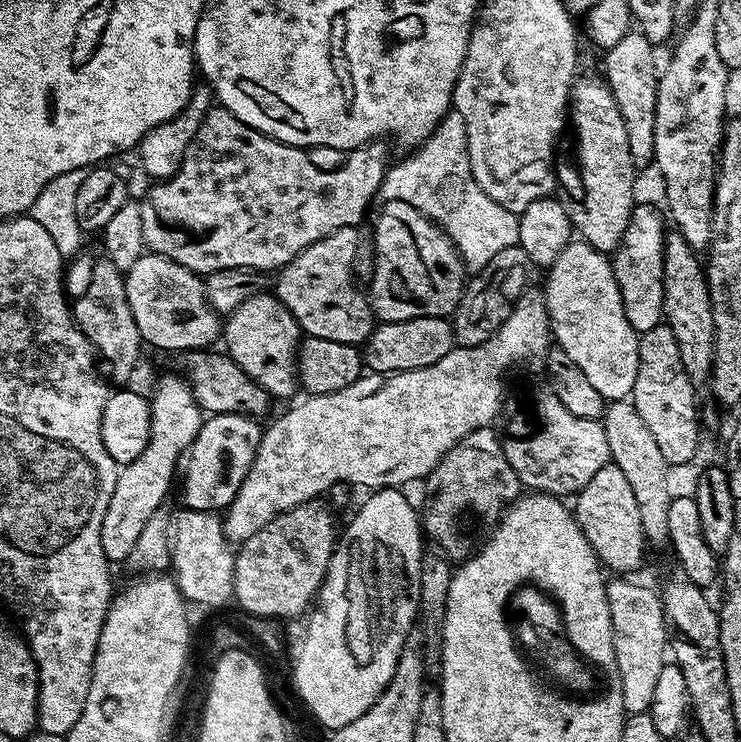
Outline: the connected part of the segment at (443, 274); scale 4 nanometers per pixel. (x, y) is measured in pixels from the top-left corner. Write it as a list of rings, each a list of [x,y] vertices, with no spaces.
[[[386,200],[379,205],[380,213],[376,216],[376,229],[370,236],[374,245],[374,263],[370,279],[370,303],[372,314],[380,322],[402,322],[410,318],[423,316],[451,317],[456,311],[460,297],[464,295],[466,269],[460,263],[460,255],[448,240],[446,233],[437,224],[426,218],[410,202]]]

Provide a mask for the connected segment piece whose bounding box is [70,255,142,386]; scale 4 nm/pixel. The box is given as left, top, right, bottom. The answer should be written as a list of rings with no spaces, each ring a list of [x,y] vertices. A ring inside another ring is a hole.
[[[101,255],[99,259],[92,264],[84,293],[71,301],[72,319],[92,343],[99,359],[112,367],[112,376],[120,383],[117,385],[124,386],[140,360],[142,341],[138,322],[134,322],[134,310],[130,310],[130,302],[126,298],[125,273],[120,272],[108,256]]]

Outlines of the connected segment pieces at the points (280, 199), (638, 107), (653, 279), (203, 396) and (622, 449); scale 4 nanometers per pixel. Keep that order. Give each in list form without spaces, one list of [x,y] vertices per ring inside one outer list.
[[[214,106],[206,114],[198,134],[194,134],[190,146],[184,152],[182,166],[170,179],[153,183],[151,185],[153,188],[148,192],[148,200],[139,201],[142,210],[142,238],[145,249],[149,253],[170,258],[174,262],[178,262],[178,266],[186,266],[186,270],[197,274],[207,274],[214,270],[230,270],[231,268],[250,268],[253,272],[268,274],[271,273],[271,268],[273,270],[284,268],[299,252],[306,250],[306,246],[326,238],[326,234],[334,234],[334,230],[339,228],[356,228],[359,225],[358,222],[371,206],[372,199],[374,201],[377,199],[382,186],[382,178],[388,173],[390,167],[388,148],[384,144],[387,143],[373,142],[362,148],[353,148],[345,155],[340,168],[318,170],[318,166],[314,166],[314,162],[310,162],[305,149],[297,148],[295,144],[283,144],[280,140],[274,140],[272,137],[246,126],[246,122],[234,118],[234,114],[230,114],[230,110]]]
[[[633,30],[618,42],[618,46],[607,49],[604,56],[603,79],[608,81],[618,102],[622,122],[626,126],[626,138],[630,142],[630,158],[634,158],[637,169],[651,165],[654,160],[654,118],[658,110],[658,64],[656,68],[657,49],[638,30]]]
[[[637,203],[630,214],[630,222],[626,222],[626,234],[622,234],[622,242],[611,257],[614,278],[617,280],[618,291],[622,296],[622,308],[630,326],[636,333],[654,330],[654,326],[662,323],[664,318],[664,228],[665,217],[652,204]]]
[[[193,350],[183,353],[184,360],[183,375],[192,385],[192,393],[196,404],[205,413],[215,414],[217,412],[237,412],[243,416],[261,418],[268,412],[270,397],[266,389],[258,386],[250,374],[242,370],[223,351],[217,350]]]
[[[627,399],[611,401],[605,407],[602,423],[606,430],[606,442],[610,442],[611,463],[622,470],[626,482],[630,482],[630,491],[638,502],[638,518],[642,518],[644,539],[649,545],[667,549],[670,538],[670,502],[672,497],[666,494],[666,470],[668,463],[658,450],[658,442],[646,430],[646,422],[638,418],[638,410]]]

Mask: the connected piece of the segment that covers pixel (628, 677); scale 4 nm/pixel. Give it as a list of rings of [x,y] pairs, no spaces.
[[[612,578],[607,581],[607,586],[614,658],[618,678],[622,682],[622,706],[628,714],[647,712],[662,666],[670,656],[670,633],[664,620],[664,604],[655,587],[652,589],[644,584],[635,584],[632,578]]]

